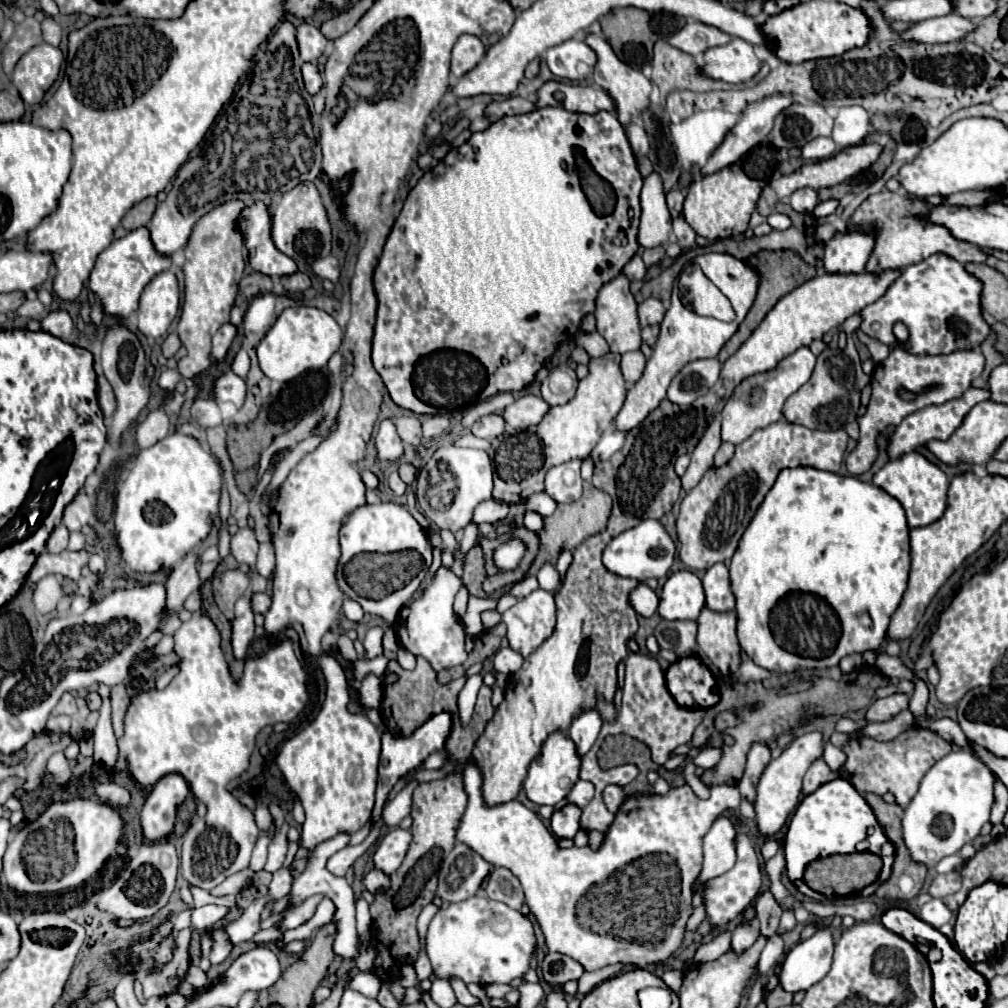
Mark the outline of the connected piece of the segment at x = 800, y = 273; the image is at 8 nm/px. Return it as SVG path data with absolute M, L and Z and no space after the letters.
M772 251L768 257L766 257L766 263L764 263L764 267L766 267L766 271L762 273L762 283L760 283L760 289L758 289L758 295L756 295L756 301L754 301L754 305L752 305L752 309L748 311L748 315L746 315L746 319L740 323L740 327L738 327L738 331L726 341L726 345L722 347L722 351L720 351L720 355L718 355L718 361L720 363L724 363L730 355L734 355L736 351L738 351L738 347L752 335L752 331L758 327L758 323L766 317L766 313L780 301L780 297L784 297L784 295L788 295L790 291L794 291L796 287L800 287L802 283L806 283L806 281L810 281L810 279L814 279L816 277L816 267L812 267L812 265L808 265L808 263L804 263L798 255L794 255L792 251Z

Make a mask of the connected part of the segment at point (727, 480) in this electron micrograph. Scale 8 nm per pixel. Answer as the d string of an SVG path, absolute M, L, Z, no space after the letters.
M782 419L778 423L772 423L770 427L758 429L750 439L736 445L736 453L726 465L708 469L704 473L704 477L700 479L700 483L684 497L684 501L680 505L678 523L676 523L678 539L680 539L680 545L678 545L680 559L690 569L708 569L714 563L730 561L736 547L738 547L738 541L740 541L742 533L746 531L752 517L756 515L756 509L760 507L760 503L764 501L764 497L768 495L768 491L776 483L778 473L782 469L794 469L794 467L814 467L814 469L838 473L838 469L842 465L842 459L844 459L846 443L848 443L848 435L846 435L844 429L842 431L812 431L808 427L788 423L786 419Z

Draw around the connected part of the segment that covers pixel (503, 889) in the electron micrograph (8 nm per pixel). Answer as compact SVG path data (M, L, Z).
M492 869L486 885L486 895L494 901L504 901L512 909L520 909L524 895L520 897L520 881L508 869Z

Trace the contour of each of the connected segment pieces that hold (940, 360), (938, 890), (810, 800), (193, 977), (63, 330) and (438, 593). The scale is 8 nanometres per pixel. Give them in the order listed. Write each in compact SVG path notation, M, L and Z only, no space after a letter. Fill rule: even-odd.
M902 323L894 325L894 337L896 343L882 363L876 365L876 371L872 375L872 397L866 407L864 417L858 419L860 423L860 439L854 451L848 453L846 457L846 469L852 475L862 475L870 471L870 467L878 459L878 437L886 425L898 425L900 419L908 417L910 413L918 411L920 407L926 405L938 405L944 401L950 401L962 391L966 391L968 383L984 371L984 355L980 349L974 351L954 351L950 355L914 355L906 347L908 343L908 331ZM900 391L910 391L916 395L916 399L906 401L900 397Z
M950 871L950 873L944 873L944 875L936 875L928 893L932 897L946 897L946 895L956 893L960 887L962 887L960 871Z
M834 779L818 787L814 793L806 795L802 803L798 805L794 817L790 819L788 831L786 831L786 841L784 841L784 855L786 855L786 875L790 881L803 879L804 869L808 863L820 857L828 857L832 853L854 853L856 845L866 841L868 851L876 853L882 857L883 865L876 882L869 886L869 890L862 890L860 896L867 898L888 879L890 867L894 862L893 856L882 855L882 845L888 843L886 835L882 833L872 809L864 801L864 797L852 787L850 781L844 779ZM848 807L848 809L846 809ZM870 831L870 835L868 835Z
M190 965L188 973L186 973L186 983L190 983L190 985L206 985L206 981L208 981L206 973L200 967Z
M54 311L42 319L42 329L62 341L70 341L74 325L72 325L72 319L66 311Z
M440 567L430 585L424 589L422 597L412 601L410 605L402 607L398 613L398 619L394 623L396 637L400 645L410 651L412 655L422 655L428 659L428 663L434 667L434 671L446 669L446 667L456 667L466 661L466 649L464 649L464 627L458 621L458 617L452 611L452 603L456 593L460 591L462 581L448 569Z

